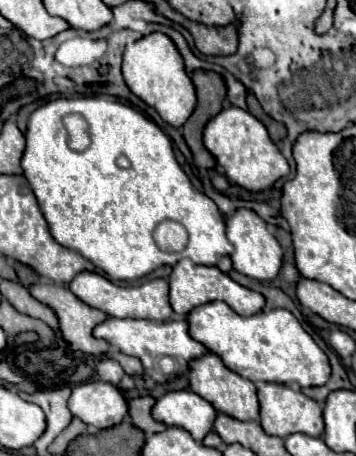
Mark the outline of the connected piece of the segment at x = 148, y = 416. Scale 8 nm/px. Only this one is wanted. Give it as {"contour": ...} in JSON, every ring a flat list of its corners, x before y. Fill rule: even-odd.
{"contour":[[138,397,130,401,130,417,136,427,140,427,146,437,152,437,166,429,164,423,158,423,152,419,152,405,156,403,154,397]]}

